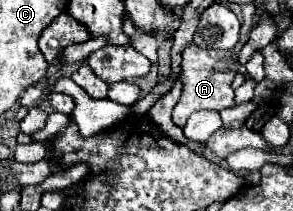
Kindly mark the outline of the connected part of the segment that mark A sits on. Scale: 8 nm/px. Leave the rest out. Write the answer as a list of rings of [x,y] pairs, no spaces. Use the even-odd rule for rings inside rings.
[[[195,44],[187,46],[181,54],[183,62],[183,94],[173,108],[173,124],[183,128],[187,118],[197,110],[223,110],[233,106],[233,88],[231,82],[235,78],[235,68],[225,68],[221,72],[215,70],[215,62],[221,60],[221,56],[213,56],[213,48],[197,48]]]

